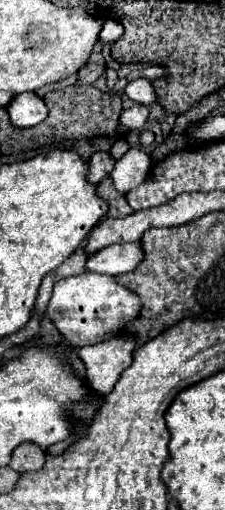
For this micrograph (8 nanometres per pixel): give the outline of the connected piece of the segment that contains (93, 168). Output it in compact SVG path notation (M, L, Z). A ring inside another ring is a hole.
M94 152L88 160L88 172L86 172L86 182L96 186L100 184L104 178L110 176L112 168L114 168L114 160L108 160L108 152Z

